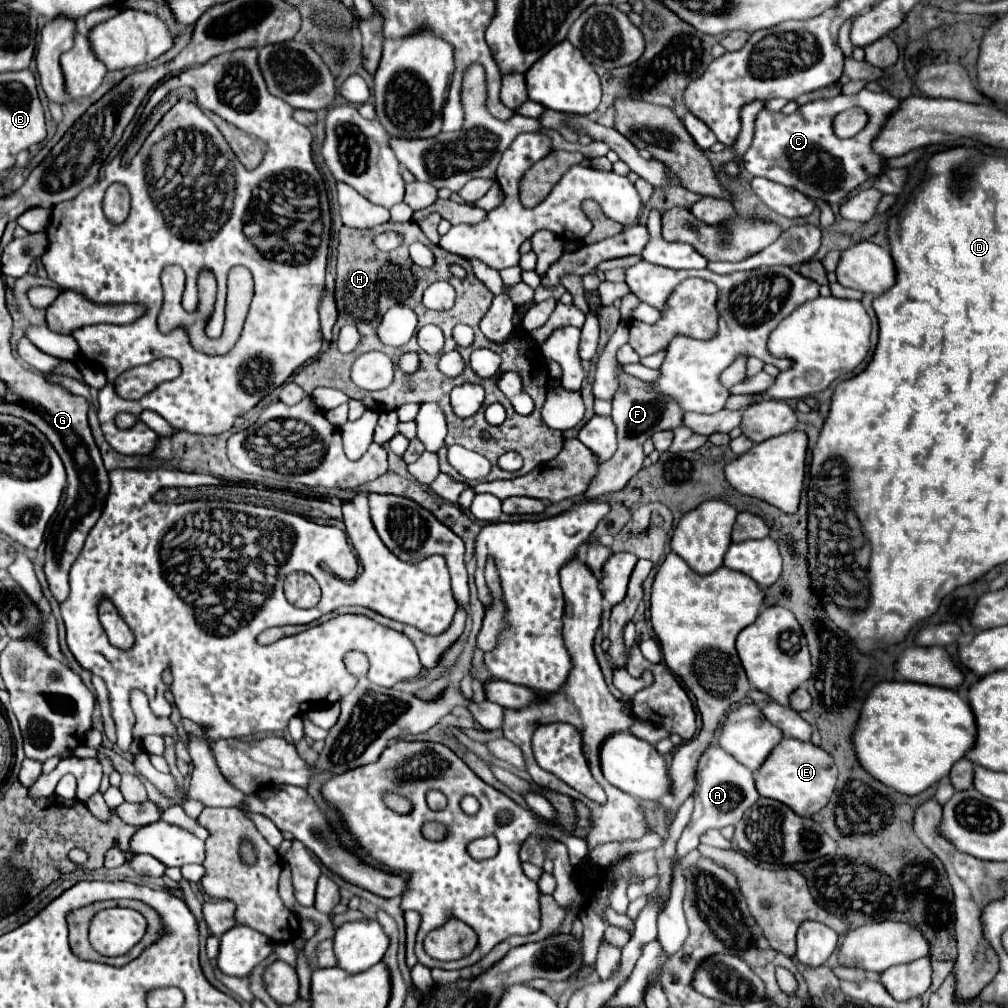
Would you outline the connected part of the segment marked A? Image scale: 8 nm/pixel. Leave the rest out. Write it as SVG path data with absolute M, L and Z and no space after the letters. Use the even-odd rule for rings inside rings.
M710 745L704 755L700 757L698 771L696 771L696 789L694 789L694 813L692 821L684 829L678 845L676 845L676 855L674 861L680 863L682 857L686 857L690 851L698 847L698 837L706 829L722 829L726 825L736 825L744 811L754 805L758 799L758 791L754 787L754 777L752 771L744 765L740 765L734 757L730 757L720 745Z

